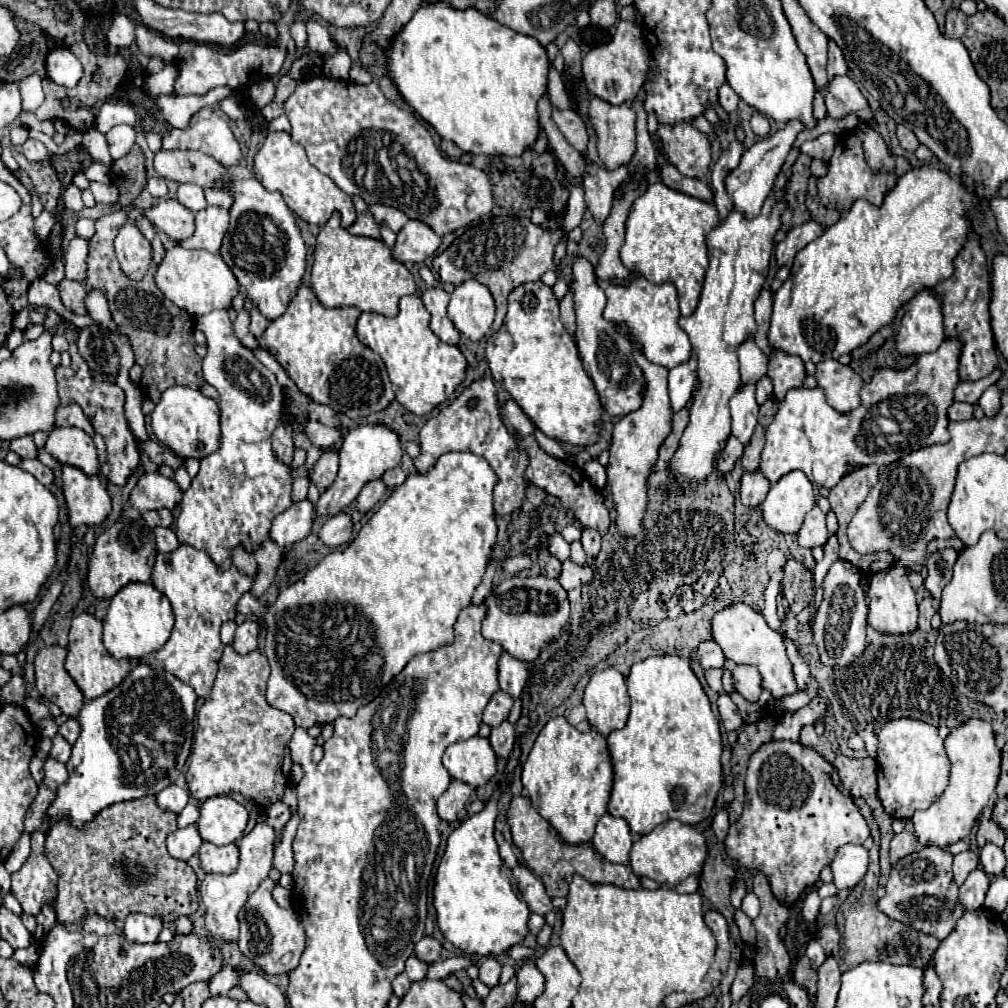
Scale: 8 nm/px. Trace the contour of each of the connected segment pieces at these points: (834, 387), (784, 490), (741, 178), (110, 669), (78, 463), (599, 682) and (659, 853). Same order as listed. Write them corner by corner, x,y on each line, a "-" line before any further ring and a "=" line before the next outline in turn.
821,361
815,371
817,387
823,389
827,403
839,413
849,413
861,405
859,391
863,387
863,379
849,367
839,361
=
801,471
787,473
767,493
763,501
763,519
779,533
797,533
805,513
815,505
813,483
=
789,121
785,125
785,129
777,131
775,135
763,139
763,141
757,141
753,143
751,147
745,149
743,157
741,157
741,163
735,171
731,171
727,175
727,181
725,181
725,187
727,187
727,193
735,205
735,209
739,213
745,213
745,217
757,217
757,213
761,211
765,199
769,197
771,189
773,189
773,183
777,179
777,173
785,161
785,157
789,155
791,151
791,145
797,137
799,131
803,131
803,123
801,121
=
81,613
73,619
71,631
69,631
69,647
67,647
69,655
65,661
65,669
75,679
75,683
79,685
87,701
101,697
103,693
117,687
131,671
131,661
117,661
115,657
109,657
109,653
105,653
101,635
103,635
103,623
95,615
=
55,427
49,433
45,451
53,455
59,463
83,469
87,475
97,473
97,449
93,439
77,427
=
613,667
593,673
585,687
583,705
587,709
591,727
601,735
623,729
629,717
629,695
625,677
=
665,821
633,843
631,869
637,877
649,877
667,887
677,887
689,875
701,873
705,857
707,857
707,843
701,831
681,821

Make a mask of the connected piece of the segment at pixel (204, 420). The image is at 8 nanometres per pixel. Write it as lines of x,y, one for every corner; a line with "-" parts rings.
173,385
165,389
151,413
151,429
155,437
175,451
179,457
203,459
219,449
219,407
213,399
205,397
199,389

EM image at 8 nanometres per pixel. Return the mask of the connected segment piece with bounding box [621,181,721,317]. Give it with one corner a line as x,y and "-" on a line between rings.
657,181
649,185
631,207
621,261
627,269
637,271
651,283
673,283
679,293
681,315
689,317
699,303
705,271
709,267
707,233
719,223
721,219
713,203
705,203

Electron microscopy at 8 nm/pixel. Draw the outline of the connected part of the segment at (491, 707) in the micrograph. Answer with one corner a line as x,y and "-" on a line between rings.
497,691
497,693
491,697
489,705
485,707
483,723
489,725
489,727
501,725
501,723
507,719
507,715
509,715
511,705
513,705
513,697
509,697
505,691

